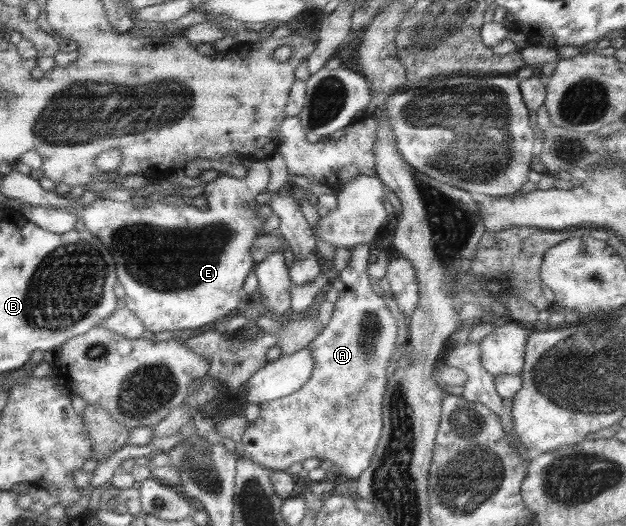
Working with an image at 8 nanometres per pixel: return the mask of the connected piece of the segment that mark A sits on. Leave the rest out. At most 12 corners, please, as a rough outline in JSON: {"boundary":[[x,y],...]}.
{"boundary":[[368,246],[307,348],[298,391],[259,406],[244,459],[329,460],[343,479],[381,434],[395,320]]}

